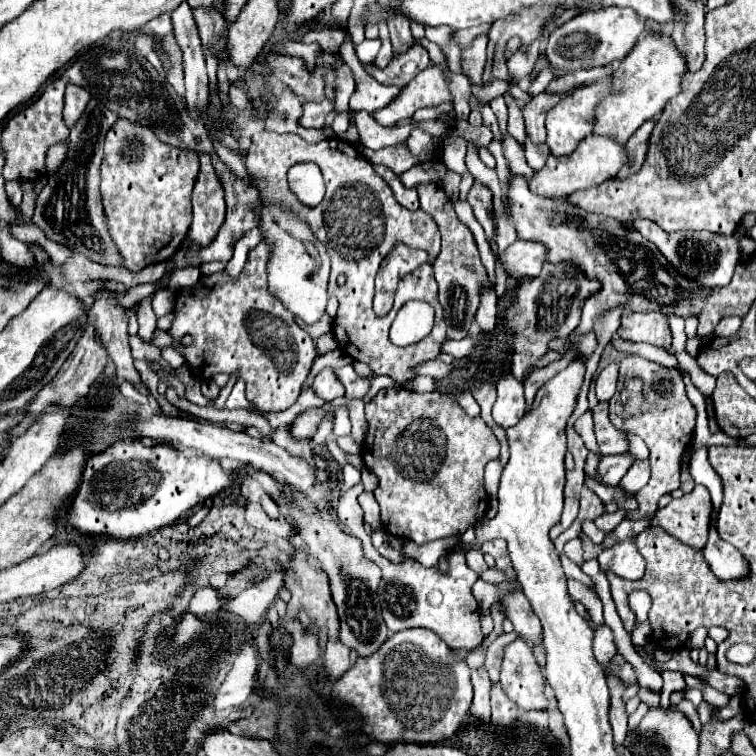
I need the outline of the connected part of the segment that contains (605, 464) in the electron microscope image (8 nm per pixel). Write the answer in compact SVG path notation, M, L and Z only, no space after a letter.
M629 451L621 453L621 455L603 457L599 461L599 477L597 477L597 481L603 483L603 485L613 485L613 487L619 485L619 481L629 471L633 461L635 461L635 457Z

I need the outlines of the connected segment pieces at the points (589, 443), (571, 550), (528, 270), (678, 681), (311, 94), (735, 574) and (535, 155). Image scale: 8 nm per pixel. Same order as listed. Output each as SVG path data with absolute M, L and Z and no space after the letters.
M589 409L575 421L575 431L583 437L585 447L587 447L591 453L595 453L597 457L601 457L599 447L597 447L597 441L595 441L595 435L593 435L593 419L591 419L591 411L589 411Z
M579 537L571 539L569 543L565 543L563 552L573 563L577 563L577 565L581 565L584 562L583 549L581 548L581 539Z
M517 239L505 251L497 253L497 261L503 265L507 277L521 281L525 277L539 275L545 261L545 247L541 243L527 243Z
M663 670L660 671L663 679L663 687L660 694L660 705L668 707L670 705L671 693L686 687L682 673L677 671Z
M319 51L323 59L323 67L315 63L315 71L309 71L305 67L305 59L301 57L283 57L283 55L267 55L267 61L271 65L271 71L275 77L279 77L295 95L305 97L305 101L319 103L325 98L325 73L327 69L333 69L337 53Z
M715 527L709 529L709 541L707 541L703 553L705 553L705 559L711 565L711 571L723 581L743 579L745 575L749 575L747 573L749 563L745 563L745 557L731 543L725 543L719 537Z
M529 137L525 139L525 157L531 169L539 169L545 165L545 159L549 155L549 147L545 143L533 143Z

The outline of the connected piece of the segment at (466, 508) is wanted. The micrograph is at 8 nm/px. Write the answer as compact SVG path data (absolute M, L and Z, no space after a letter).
M381 389L377 397L365 405L365 417L369 429L361 457L365 467L379 477L373 495L379 503L381 523L387 533L423 545L449 535L463 535L467 527L479 523L489 503L483 487L483 469L491 459L499 457L499 441L481 417L469 417L449 395L445 395L443 405L439 391L413 393L403 389Z

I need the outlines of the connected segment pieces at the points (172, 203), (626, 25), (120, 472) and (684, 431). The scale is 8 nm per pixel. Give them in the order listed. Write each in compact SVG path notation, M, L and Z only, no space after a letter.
M117 119L105 137L105 155L101 163L101 203L107 217L109 233L123 259L123 267L137 273L151 263L167 261L181 247L191 225L191 191L199 173L199 157L191 149L177 149L161 143L153 129Z
M607 7L597 11L585 11L551 31L545 55L549 63L561 71L601 67L621 61L633 49L633 45L643 33L645 33L645 23L633 9Z
M139 439L117 441L107 451L87 459L79 493L67 517L81 533L111 535L115 539L141 537L173 525L197 503L229 487L231 479L233 473L221 469L217 459L185 457L167 443L147 445Z
M625 357L619 369L617 391L609 401L609 417L617 429L631 435L639 435L643 441L647 441L647 447L651 451L651 481L641 491L637 491L639 509L629 511L627 519L641 519L645 515L653 515L657 511L659 499L665 493L679 489L681 455L695 431L695 407L685 395L681 373L675 369L661 367L643 357Z

